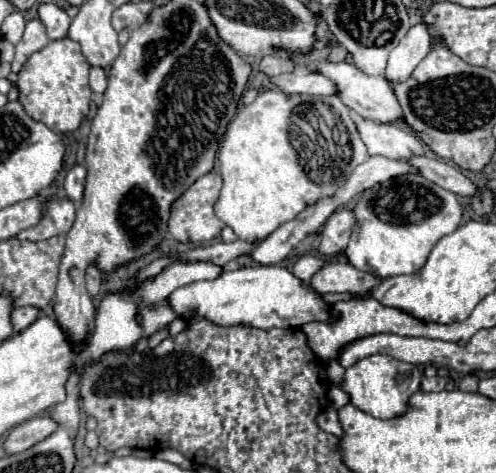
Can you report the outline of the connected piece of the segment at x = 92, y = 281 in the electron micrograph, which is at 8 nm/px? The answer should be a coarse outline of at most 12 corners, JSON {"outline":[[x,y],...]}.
{"outline":[[96,264],[86,268],[86,288],[90,296],[98,294],[102,272]]}

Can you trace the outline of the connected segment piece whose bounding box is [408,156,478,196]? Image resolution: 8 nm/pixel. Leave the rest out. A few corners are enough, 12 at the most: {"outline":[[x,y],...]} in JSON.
{"outline":[[428,156],[408,164],[430,182],[462,196],[476,186],[452,164]]}

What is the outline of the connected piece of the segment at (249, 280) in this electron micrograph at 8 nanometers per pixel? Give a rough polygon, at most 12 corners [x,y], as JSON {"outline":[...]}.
{"outline":[[250,266],[176,288],[182,320],[300,328],[332,320],[284,266]]}

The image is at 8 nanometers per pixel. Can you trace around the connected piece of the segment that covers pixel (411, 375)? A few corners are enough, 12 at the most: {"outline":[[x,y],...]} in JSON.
{"outline":[[374,354],[346,368],[342,390],[374,418],[406,412],[414,364]]}

